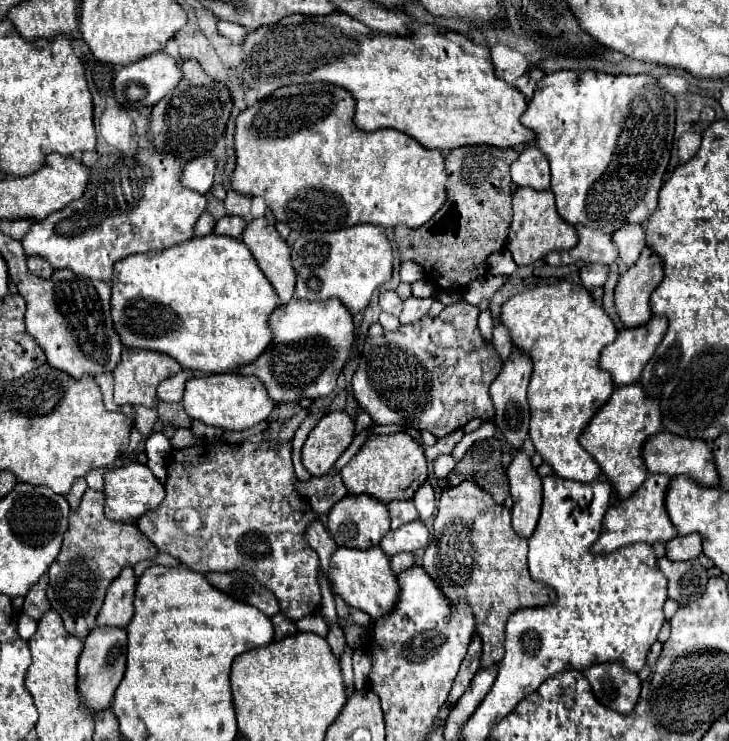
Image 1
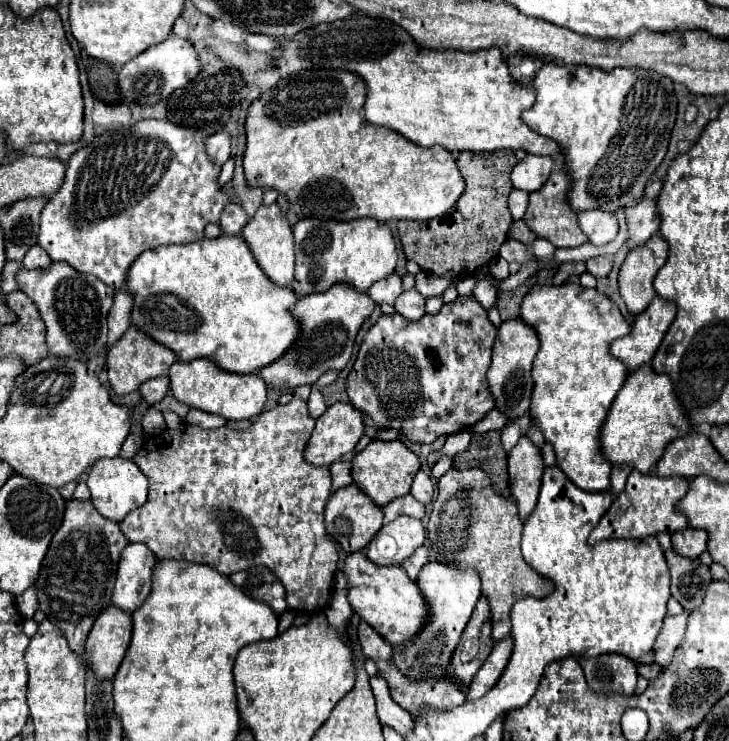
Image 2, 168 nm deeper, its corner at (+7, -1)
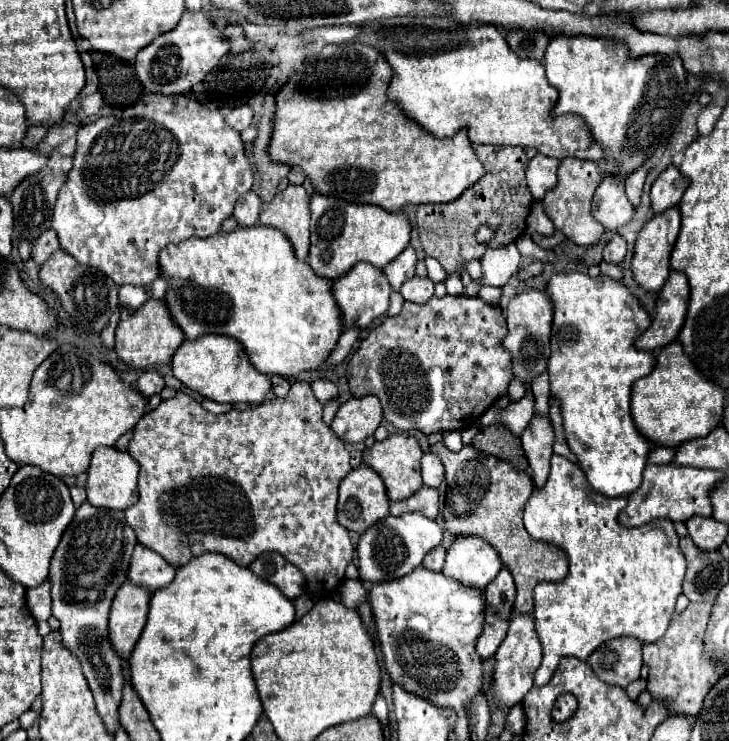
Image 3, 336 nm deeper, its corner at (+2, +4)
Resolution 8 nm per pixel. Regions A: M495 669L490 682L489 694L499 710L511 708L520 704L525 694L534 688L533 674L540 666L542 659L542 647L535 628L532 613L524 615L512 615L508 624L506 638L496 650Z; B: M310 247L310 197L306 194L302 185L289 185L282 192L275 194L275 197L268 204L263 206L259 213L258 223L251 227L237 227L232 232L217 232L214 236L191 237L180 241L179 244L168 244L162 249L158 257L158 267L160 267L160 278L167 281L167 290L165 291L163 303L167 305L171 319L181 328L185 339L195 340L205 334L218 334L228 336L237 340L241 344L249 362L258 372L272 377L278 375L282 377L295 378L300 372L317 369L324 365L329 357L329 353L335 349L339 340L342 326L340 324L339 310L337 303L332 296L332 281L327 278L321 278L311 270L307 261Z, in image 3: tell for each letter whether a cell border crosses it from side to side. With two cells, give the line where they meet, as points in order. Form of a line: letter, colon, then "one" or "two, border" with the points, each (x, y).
A: one
B: two, border (257, 224), (268, 225), (278, 229), (289, 241), (294, 255), (298, 259), (306, 261)

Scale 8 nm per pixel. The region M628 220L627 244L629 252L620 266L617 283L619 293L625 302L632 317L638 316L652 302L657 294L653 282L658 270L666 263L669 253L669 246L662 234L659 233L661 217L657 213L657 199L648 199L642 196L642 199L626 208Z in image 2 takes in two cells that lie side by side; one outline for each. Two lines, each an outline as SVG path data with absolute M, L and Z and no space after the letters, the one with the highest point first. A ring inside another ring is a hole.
M642 199L626 208L628 220L627 244L629 248L644 245L660 230L661 217L657 213L657 199Z
M656 232L644 245L629 248L620 266L617 283L619 293L632 317L638 316L657 294L653 282L658 270L666 263L669 246Z

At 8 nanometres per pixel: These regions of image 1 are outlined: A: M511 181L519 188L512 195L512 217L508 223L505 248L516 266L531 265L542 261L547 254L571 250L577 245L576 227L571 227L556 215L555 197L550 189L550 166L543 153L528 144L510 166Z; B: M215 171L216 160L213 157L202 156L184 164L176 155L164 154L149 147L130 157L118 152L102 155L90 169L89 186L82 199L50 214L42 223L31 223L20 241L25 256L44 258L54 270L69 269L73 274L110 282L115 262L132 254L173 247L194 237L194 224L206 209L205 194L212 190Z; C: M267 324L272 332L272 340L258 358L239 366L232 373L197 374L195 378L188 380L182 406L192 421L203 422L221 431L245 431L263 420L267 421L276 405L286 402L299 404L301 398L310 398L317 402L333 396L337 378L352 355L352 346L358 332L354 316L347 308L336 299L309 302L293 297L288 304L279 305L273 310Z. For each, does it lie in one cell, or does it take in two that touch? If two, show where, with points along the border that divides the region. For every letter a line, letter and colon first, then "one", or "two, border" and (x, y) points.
A: two, border (519, 187), (530, 186), (540, 190), (549, 189)
B: two, border (185, 164), (178, 177), (180, 185), (204, 195)
C: two, border (236, 372), (255, 377), (262, 384), (266, 394), (276, 404)

